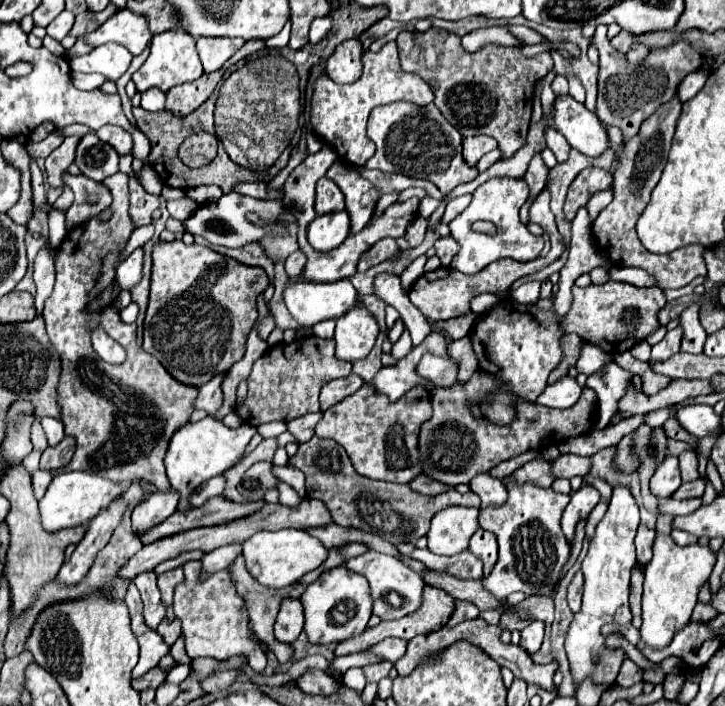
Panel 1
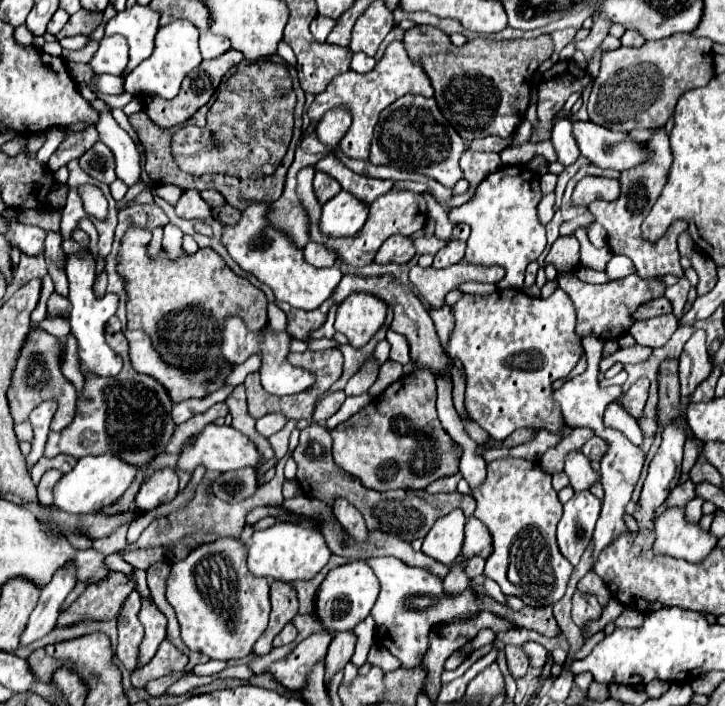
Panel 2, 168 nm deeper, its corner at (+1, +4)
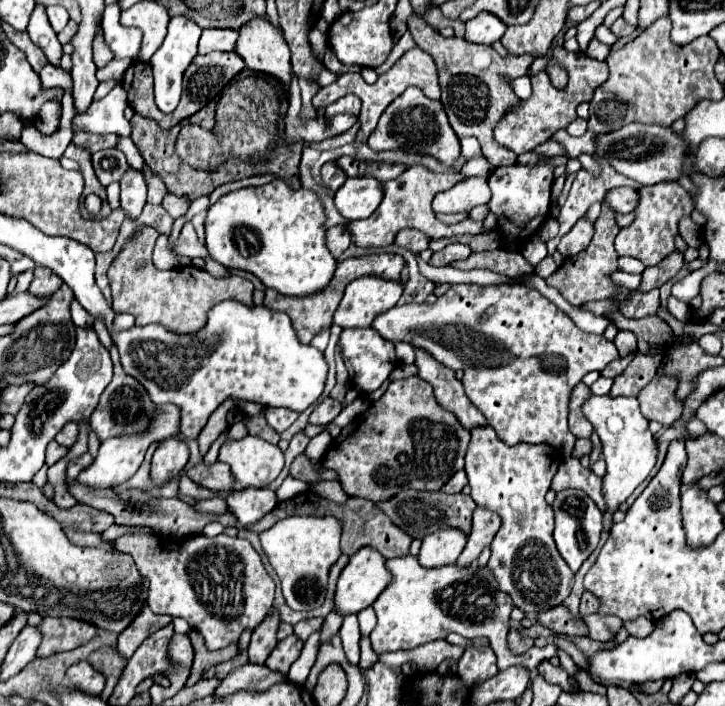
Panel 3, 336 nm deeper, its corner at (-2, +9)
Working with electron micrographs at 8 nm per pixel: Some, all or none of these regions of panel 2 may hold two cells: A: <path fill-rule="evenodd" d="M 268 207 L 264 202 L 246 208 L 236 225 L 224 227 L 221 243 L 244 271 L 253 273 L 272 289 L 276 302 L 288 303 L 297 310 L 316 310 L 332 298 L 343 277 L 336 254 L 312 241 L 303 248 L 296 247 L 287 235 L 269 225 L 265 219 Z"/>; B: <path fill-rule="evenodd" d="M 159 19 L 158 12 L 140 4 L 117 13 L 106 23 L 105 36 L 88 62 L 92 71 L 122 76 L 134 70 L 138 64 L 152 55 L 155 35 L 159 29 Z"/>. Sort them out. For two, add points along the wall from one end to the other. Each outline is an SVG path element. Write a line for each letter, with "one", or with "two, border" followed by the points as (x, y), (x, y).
A: two, border (303, 248), (303, 258), (313, 266), (329, 267), (335, 264)
B: two, border (105, 36), (120, 34), (125, 39), (128, 46), (128, 61), (124, 73)

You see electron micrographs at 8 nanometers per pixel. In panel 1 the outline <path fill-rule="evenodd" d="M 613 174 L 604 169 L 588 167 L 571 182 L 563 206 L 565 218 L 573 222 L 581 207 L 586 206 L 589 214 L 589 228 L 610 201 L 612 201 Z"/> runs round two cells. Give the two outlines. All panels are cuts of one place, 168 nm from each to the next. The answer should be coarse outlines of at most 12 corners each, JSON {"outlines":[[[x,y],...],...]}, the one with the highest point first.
{"outlines":[[[588,167],[571,182],[563,206],[573,222],[592,195],[612,188],[613,174]],[[612,188],[598,192],[586,204],[589,228],[612,201]]]}

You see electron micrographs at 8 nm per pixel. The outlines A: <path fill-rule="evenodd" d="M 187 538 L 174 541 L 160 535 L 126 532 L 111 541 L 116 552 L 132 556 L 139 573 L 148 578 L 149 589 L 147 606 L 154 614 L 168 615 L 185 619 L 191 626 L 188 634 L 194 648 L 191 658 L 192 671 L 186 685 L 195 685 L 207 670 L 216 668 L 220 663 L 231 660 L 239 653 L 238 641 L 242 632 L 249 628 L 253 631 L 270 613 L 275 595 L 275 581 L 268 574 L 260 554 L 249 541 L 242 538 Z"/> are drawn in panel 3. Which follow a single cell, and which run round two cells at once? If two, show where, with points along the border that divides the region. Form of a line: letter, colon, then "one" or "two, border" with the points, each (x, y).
A: two, border (192, 629), (195, 628), (202, 635), (204, 644), (212, 650), (237, 642)

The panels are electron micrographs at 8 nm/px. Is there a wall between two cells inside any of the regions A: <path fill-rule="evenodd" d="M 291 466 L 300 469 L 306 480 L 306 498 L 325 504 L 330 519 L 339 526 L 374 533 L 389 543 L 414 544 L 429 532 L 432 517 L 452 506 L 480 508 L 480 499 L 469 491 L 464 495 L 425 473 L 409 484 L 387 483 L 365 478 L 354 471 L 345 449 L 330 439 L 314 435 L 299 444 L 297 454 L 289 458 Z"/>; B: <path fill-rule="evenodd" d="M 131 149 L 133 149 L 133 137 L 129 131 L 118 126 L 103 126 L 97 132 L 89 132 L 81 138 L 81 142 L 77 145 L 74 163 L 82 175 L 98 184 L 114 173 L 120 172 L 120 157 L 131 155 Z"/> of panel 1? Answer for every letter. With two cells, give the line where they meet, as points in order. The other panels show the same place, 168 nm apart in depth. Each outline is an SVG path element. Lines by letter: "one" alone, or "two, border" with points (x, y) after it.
A: two, border (408, 485), (416, 492), (428, 495), (438, 494), (449, 487)
B: two, border (95, 133), (98, 138), (106, 142), (120, 156)

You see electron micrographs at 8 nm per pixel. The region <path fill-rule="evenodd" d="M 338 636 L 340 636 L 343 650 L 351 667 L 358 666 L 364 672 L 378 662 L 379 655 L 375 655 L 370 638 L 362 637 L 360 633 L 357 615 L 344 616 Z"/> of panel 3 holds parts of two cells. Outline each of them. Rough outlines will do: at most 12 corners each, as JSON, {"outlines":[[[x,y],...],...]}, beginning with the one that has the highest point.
{"outlines":[[[357,615],[344,616],[338,636],[351,667],[360,660]],[[361,637],[360,660],[357,666],[364,670],[378,662],[369,637]]]}

